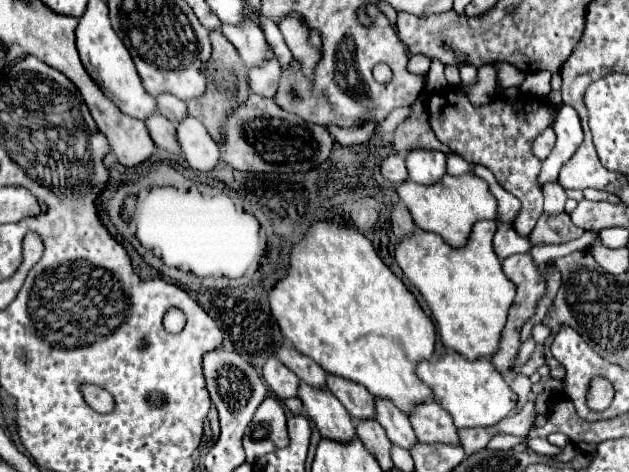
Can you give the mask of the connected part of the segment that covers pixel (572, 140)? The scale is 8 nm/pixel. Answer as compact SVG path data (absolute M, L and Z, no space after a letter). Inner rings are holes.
M569 104L559 106L555 134L557 134L557 144L555 144L553 152L549 154L549 158L545 158L545 162L543 162L541 178L539 178L541 184L545 184L549 180L557 180L557 174L559 174L559 168L563 166L563 162L569 160L569 156L573 156L575 148L579 148L579 144L583 142L579 114Z

